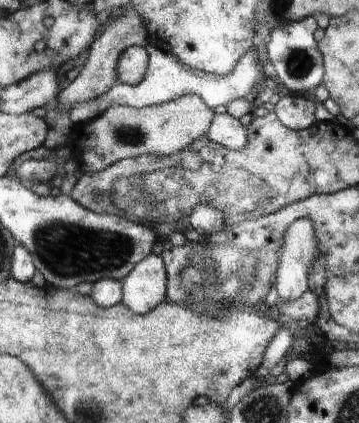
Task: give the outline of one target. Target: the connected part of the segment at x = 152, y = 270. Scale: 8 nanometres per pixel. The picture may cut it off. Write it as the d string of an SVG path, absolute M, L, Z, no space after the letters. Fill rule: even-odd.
M151 254L121 281L122 303L133 313L143 315L166 300L167 282L164 261Z

